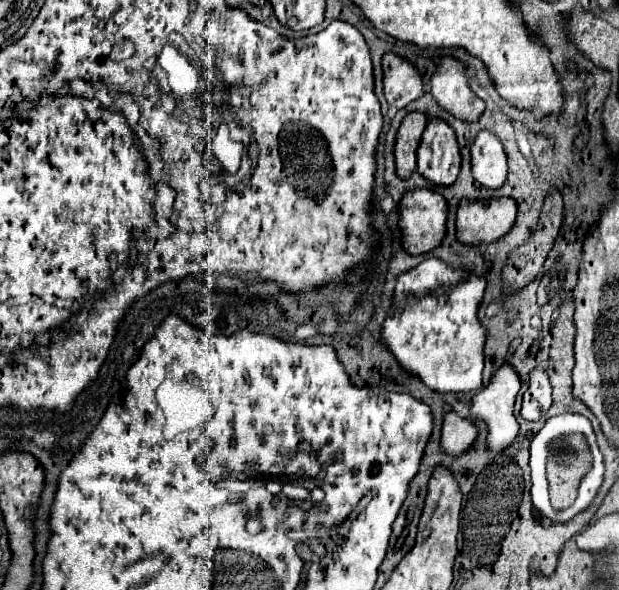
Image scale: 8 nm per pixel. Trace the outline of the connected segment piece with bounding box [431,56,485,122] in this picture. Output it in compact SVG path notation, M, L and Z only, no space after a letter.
M449 56L437 64L431 76L431 94L445 110L467 122L475 122L485 110L485 102L469 88L465 66Z

